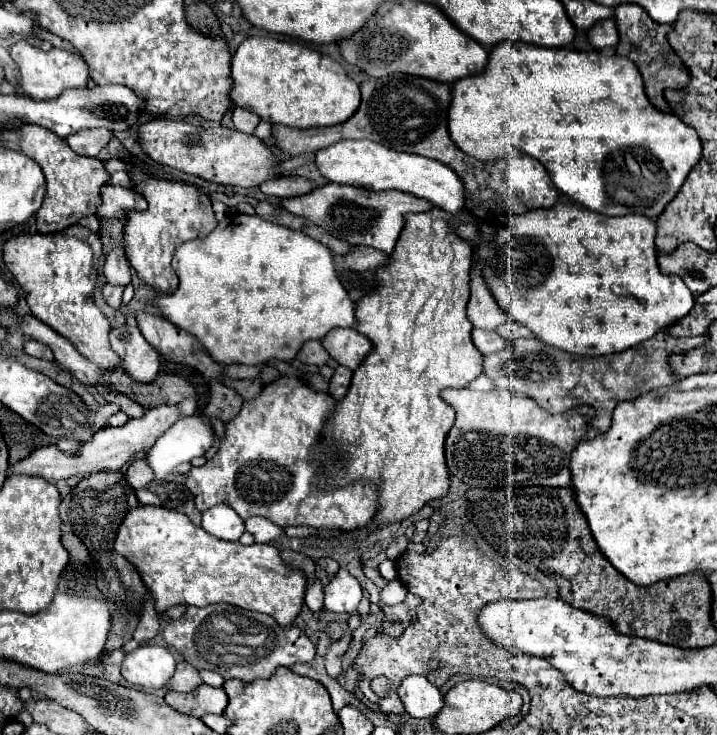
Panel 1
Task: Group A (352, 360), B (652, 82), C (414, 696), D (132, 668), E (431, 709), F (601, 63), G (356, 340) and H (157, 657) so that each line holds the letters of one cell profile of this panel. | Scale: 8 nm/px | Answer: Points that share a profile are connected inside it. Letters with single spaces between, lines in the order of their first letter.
A G
B
C E
D H
F

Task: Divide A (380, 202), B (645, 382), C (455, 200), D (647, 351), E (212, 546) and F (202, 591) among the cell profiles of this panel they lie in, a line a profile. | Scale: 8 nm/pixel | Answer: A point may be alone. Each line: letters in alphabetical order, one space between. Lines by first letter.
A
B D
C
E F

